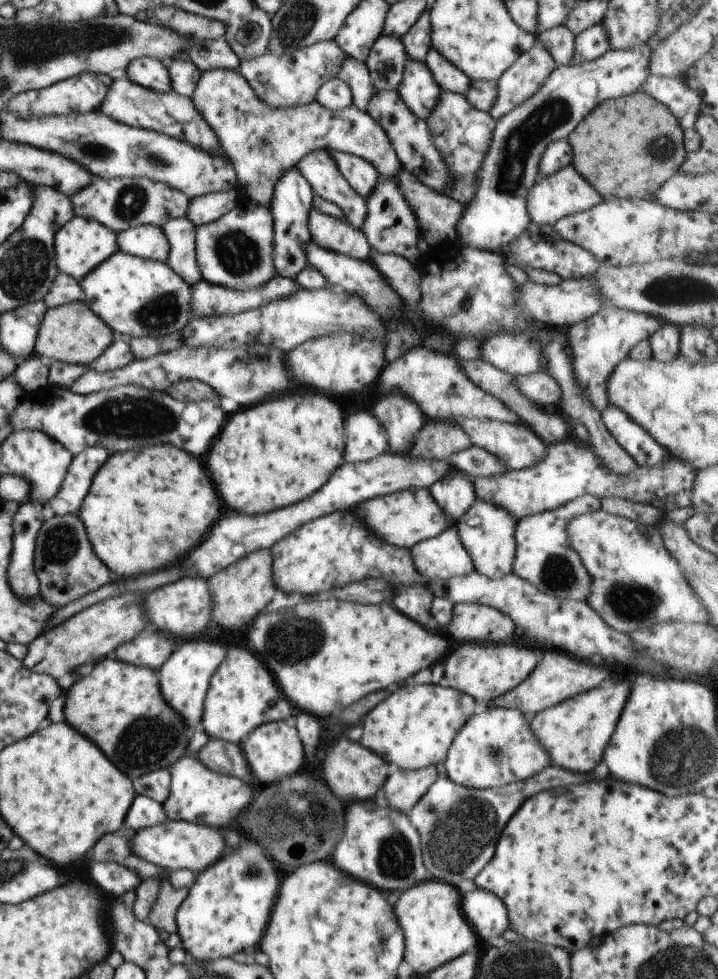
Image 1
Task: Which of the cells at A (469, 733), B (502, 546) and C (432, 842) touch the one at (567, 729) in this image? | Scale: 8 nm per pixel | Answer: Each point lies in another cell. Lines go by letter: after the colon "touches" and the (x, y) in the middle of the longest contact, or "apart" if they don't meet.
A: touches (539, 742)
B: apart
C: touches (570, 770)

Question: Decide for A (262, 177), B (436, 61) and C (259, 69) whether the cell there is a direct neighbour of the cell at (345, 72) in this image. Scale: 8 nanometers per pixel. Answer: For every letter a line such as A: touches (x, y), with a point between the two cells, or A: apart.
A: touches (358, 109)
B: apart
C: touches (340, 66)

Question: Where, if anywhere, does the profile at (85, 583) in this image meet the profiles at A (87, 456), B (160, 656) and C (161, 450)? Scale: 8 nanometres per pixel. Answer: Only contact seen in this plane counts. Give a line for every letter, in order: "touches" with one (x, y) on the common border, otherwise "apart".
A: touches (66, 514)
B: apart
C: touches (91, 544)

